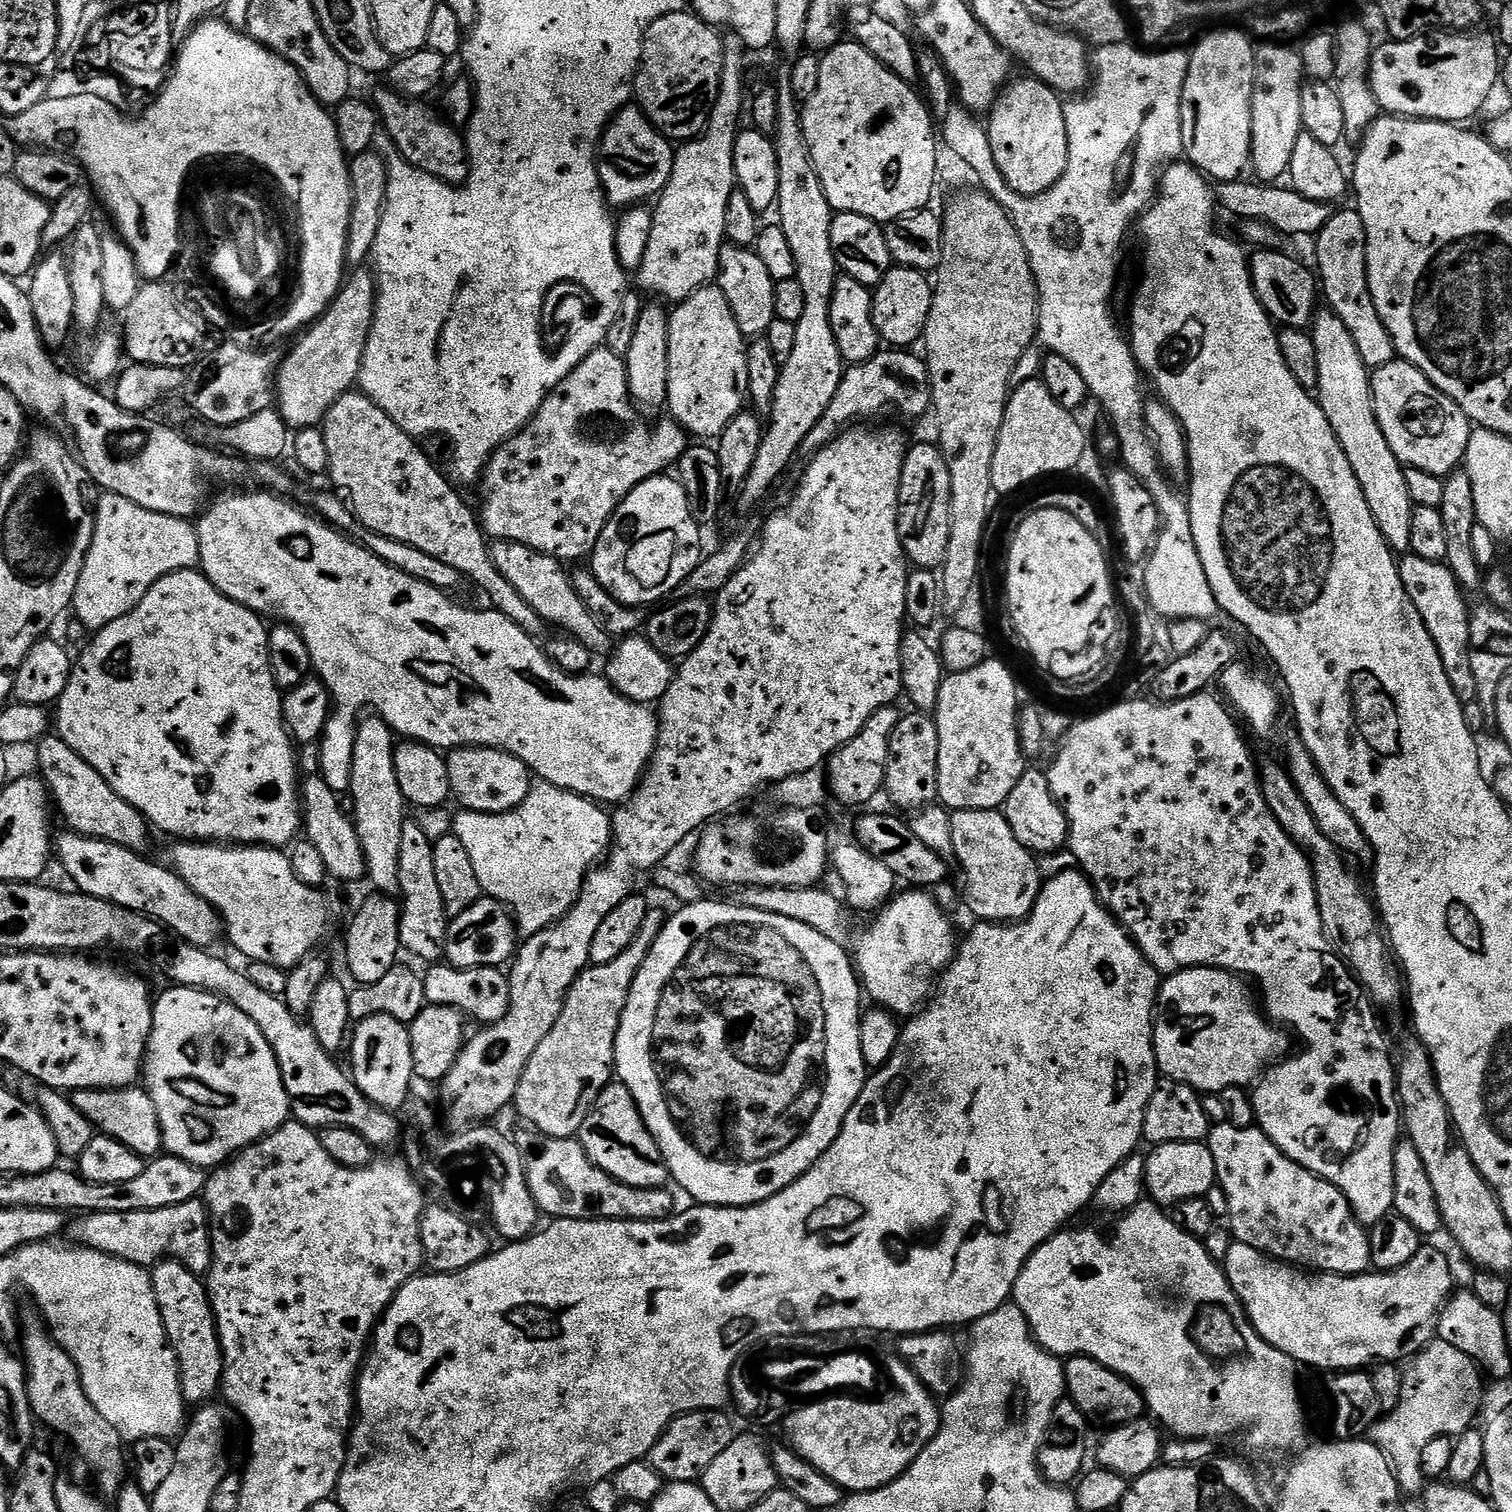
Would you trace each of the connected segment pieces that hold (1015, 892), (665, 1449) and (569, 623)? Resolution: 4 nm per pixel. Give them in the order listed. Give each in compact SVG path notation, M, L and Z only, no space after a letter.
M955 810L950 815L954 858L964 874L964 902L982 922L1010 924L1026 919L1040 893L1042 877L1034 853L1018 842L1003 811Z
M713 1410L710 1412L691 1412L675 1416L668 1429L654 1442L654 1446L648 1451L646 1460L657 1474L665 1481L677 1484L687 1484L699 1481L703 1477L706 1466L730 1446L730 1442L736 1439L737 1429L732 1429L728 1421L727 1411Z
M497 540L491 545L492 561L498 570L502 570L502 578L522 594L522 598L544 619L545 625L554 627L561 633L574 637L586 650L593 654L607 653L613 647L613 637L600 625L592 613L588 611L586 602L578 594L573 577L561 561L550 554L542 554L530 546L522 546L518 542Z

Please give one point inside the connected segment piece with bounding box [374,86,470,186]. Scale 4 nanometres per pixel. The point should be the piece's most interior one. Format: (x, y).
(425, 140)

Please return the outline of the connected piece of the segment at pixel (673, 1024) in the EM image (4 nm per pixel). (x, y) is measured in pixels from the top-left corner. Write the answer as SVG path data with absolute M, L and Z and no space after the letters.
M705 898L693 904L686 904L677 907L677 909L673 916L669 915L665 919L658 938L654 938L654 944L650 946L640 969L634 974L634 980L628 990L628 997L625 1000L625 1006L620 1014L620 1021L616 1030L614 1076L619 1083L624 1084L626 1090L632 1095L645 1126L650 1130L650 1134L656 1140L656 1145L660 1148L662 1158L668 1167L669 1177L673 1181L677 1180L696 1199L693 1201L704 1206L747 1208L750 1204L761 1204L763 1200L769 1200L774 1194L786 1190L798 1178L802 1178L802 1174L811 1170L818 1162L818 1158L822 1158L822 1154L826 1154L826 1150L830 1150L830 1146L834 1146L834 1138L838 1138L838 1134L846 1122L846 1114L850 1114L854 1102L858 1102L858 1098L864 1089L864 1082L870 1075L870 1069L864 1065L864 1059L862 1058L862 1042L858 1042L858 1026L862 1015L862 1007L860 1008L862 985L849 949L847 952L841 941L826 938L826 934L818 934L818 930L814 930L814 926L806 926L802 922L793 922L790 918L782 918L782 914L766 914L763 910L750 910L735 902L727 904L724 900L711 900L711 898Z

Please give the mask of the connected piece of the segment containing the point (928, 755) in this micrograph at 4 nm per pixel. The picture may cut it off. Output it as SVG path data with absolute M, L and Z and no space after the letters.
M908 710L901 715L894 734L890 734L890 758L886 762L883 791L908 814L937 803L938 792L938 726L929 713Z

